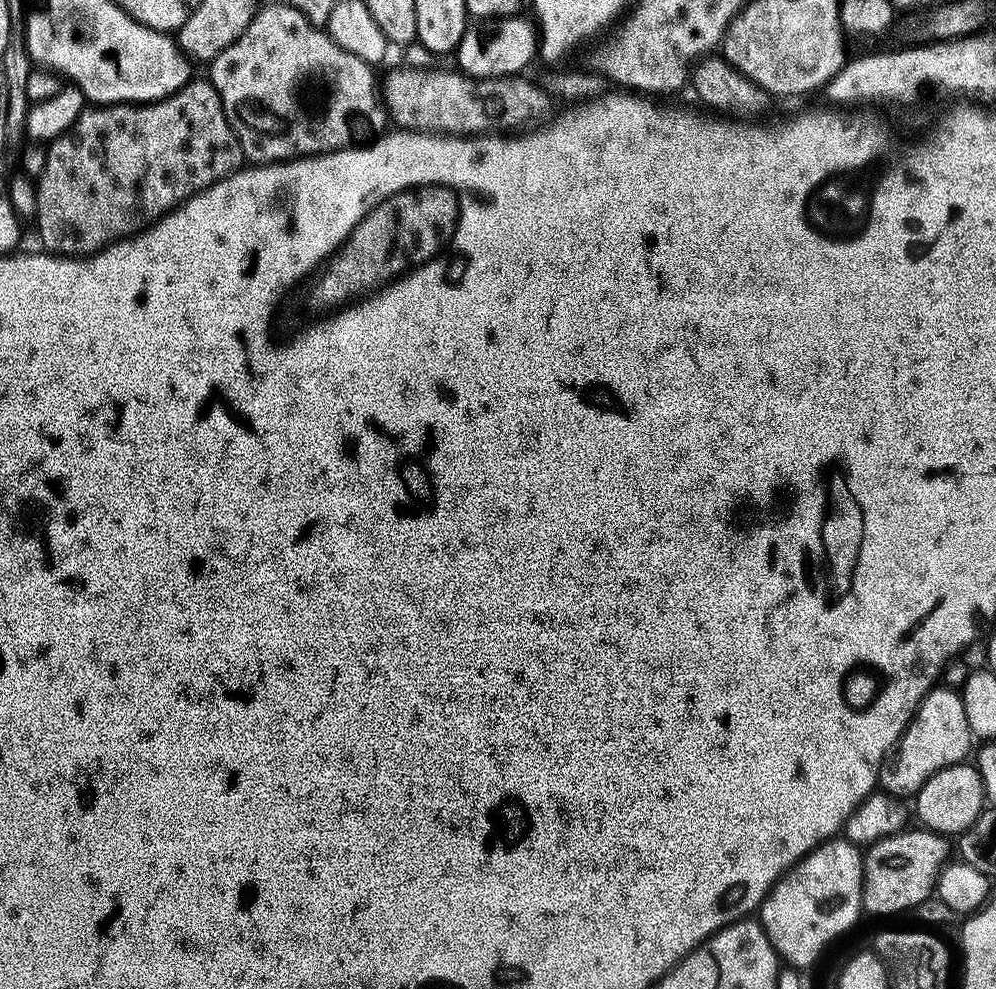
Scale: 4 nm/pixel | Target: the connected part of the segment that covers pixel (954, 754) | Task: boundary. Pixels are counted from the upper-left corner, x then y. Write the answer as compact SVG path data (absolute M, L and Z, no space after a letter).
M937 686L929 692L920 704L916 717L908 723L899 744L884 761L880 769L879 787L889 797L908 802L915 798L934 778L934 774L942 774L942 770L950 770L954 766L965 763L972 752L974 737L970 730L970 722L966 722L966 706L964 697L959 691L951 692L945 686Z

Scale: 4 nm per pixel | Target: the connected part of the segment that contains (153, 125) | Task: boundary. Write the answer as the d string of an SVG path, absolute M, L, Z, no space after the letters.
M193 79L178 94L174 94L168 100L158 100L154 104L109 104L107 106L92 106L84 111L82 118L68 131L68 135L57 140L48 148L48 165L44 171L44 177L36 184L38 194L38 210L36 211L35 227L40 227L40 240L45 244L49 253L65 258L87 258L111 248L113 244L120 243L135 237L145 228L152 227L158 220L164 219L169 212L180 207L182 202L192 199L198 192L205 192L218 182L222 182L228 176L241 171L246 161L244 151L226 118L226 110L222 106L222 98L218 90L213 86L211 79Z

